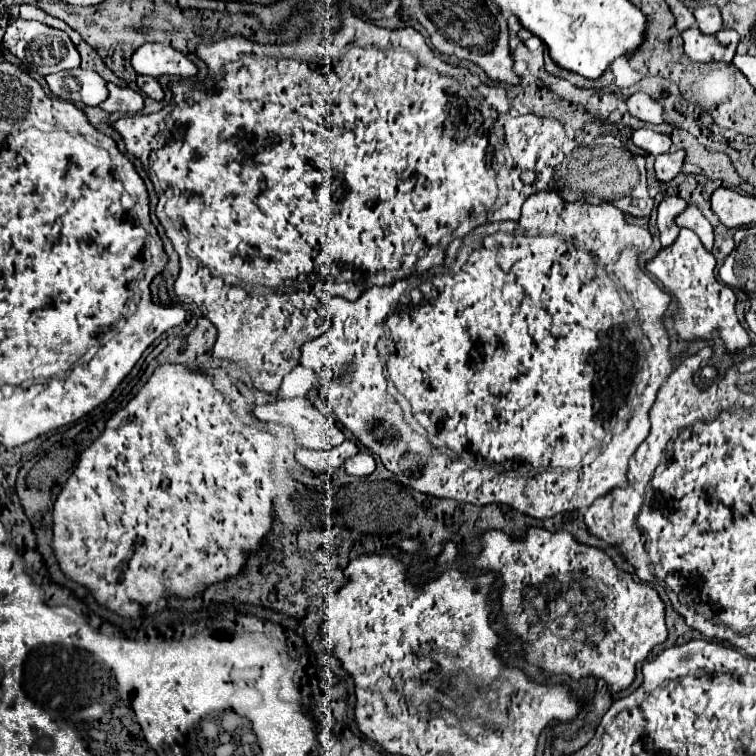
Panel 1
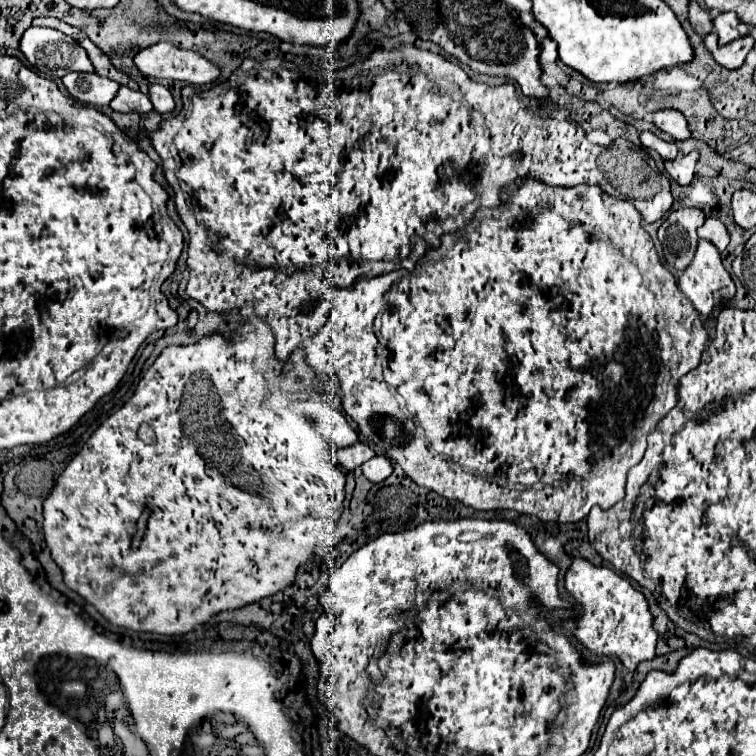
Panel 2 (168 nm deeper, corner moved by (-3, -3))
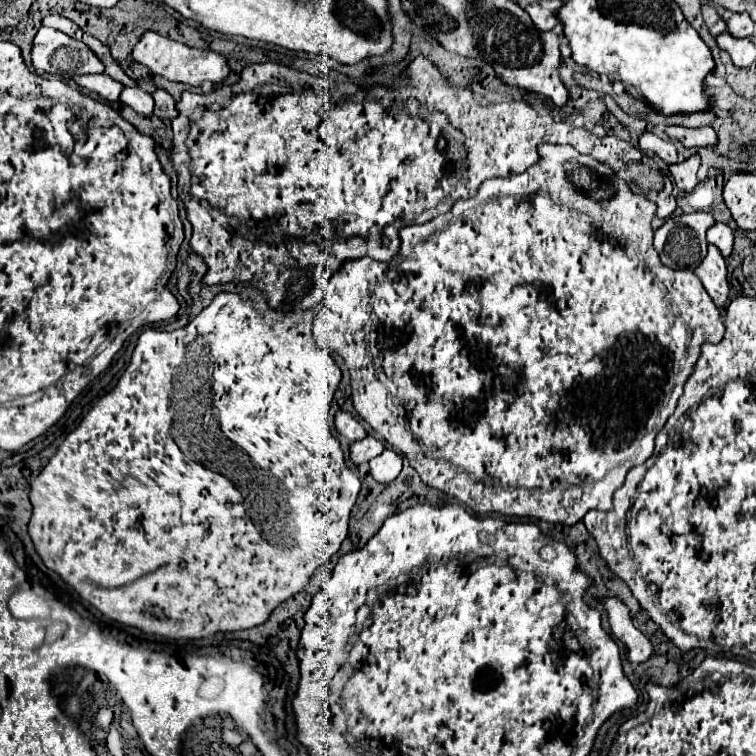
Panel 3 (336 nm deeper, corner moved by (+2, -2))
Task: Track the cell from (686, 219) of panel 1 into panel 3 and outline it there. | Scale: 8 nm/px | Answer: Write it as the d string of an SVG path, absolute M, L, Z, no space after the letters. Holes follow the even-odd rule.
M714 223L710 229L708 229L708 243L714 243L720 253L724 257L730 255L732 251L732 241L734 241L734 235L732 235L732 229L724 223Z

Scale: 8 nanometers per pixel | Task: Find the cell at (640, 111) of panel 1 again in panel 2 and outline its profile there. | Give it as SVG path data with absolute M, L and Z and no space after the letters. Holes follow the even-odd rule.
M659 110L653 114L653 122L655 126L669 134L673 140L687 140L691 138L691 130L689 130L689 124L685 120L685 116L677 110Z

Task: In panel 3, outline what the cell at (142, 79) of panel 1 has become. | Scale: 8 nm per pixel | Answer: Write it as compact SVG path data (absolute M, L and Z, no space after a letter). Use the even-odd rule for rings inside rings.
M156 89L152 93L154 97L154 115L162 117L162 119L174 119L178 115L176 111L176 101L172 99L172 95L164 89Z

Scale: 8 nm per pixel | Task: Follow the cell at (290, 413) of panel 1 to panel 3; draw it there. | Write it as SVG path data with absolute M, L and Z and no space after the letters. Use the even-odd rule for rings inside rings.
M338 411L334 415L334 425L336 425L336 431L346 437L348 441L360 441L366 437L366 429L348 413L344 411Z

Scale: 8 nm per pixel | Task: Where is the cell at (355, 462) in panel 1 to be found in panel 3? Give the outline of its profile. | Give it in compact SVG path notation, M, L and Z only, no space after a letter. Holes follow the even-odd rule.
M384 449L378 457L370 459L368 465L370 465L370 475L378 483L390 483L398 477L402 469L402 457L392 449Z

